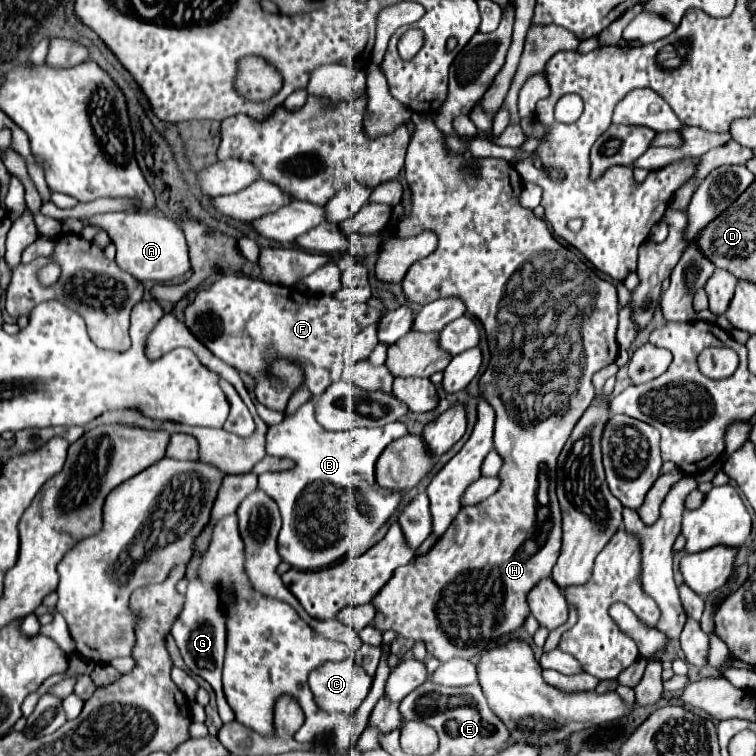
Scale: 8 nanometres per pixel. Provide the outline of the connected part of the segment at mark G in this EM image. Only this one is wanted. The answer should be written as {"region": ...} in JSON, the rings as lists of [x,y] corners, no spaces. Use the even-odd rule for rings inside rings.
{"region":[[[199,556],[187,568],[187,574],[189,574],[189,588],[187,588],[187,594],[185,594],[187,600],[185,600],[185,606],[183,606],[179,618],[173,624],[171,636],[175,638],[187,668],[213,686],[213,690],[217,694],[217,706],[219,706],[221,720],[223,722],[233,722],[235,714],[229,708],[229,704],[225,700],[225,694],[223,694],[223,688],[221,688],[221,668],[223,668],[223,652],[225,652],[225,618],[223,618],[223,609],[219,593],[211,587],[203,586],[199,582],[199,578],[197,578],[197,562],[199,562]]]}

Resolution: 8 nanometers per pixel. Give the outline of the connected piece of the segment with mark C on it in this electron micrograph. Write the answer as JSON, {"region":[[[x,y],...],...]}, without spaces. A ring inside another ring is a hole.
{"region":[[[353,658],[323,662],[309,674],[309,688],[325,712],[351,714],[367,698],[371,682],[373,678]]]}

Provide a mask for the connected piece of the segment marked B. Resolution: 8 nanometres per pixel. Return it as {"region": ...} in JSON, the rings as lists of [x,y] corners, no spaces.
{"region":[[[311,400],[293,416],[269,428],[267,454],[295,462],[291,470],[259,474],[259,488],[273,496],[283,516],[281,538],[277,538],[277,550],[283,562],[289,562],[297,570],[319,570],[349,554],[363,554],[373,546],[375,532],[401,502],[401,492],[377,486],[375,462],[385,446],[405,432],[407,428],[401,422],[379,428],[327,432],[315,420]]]}

